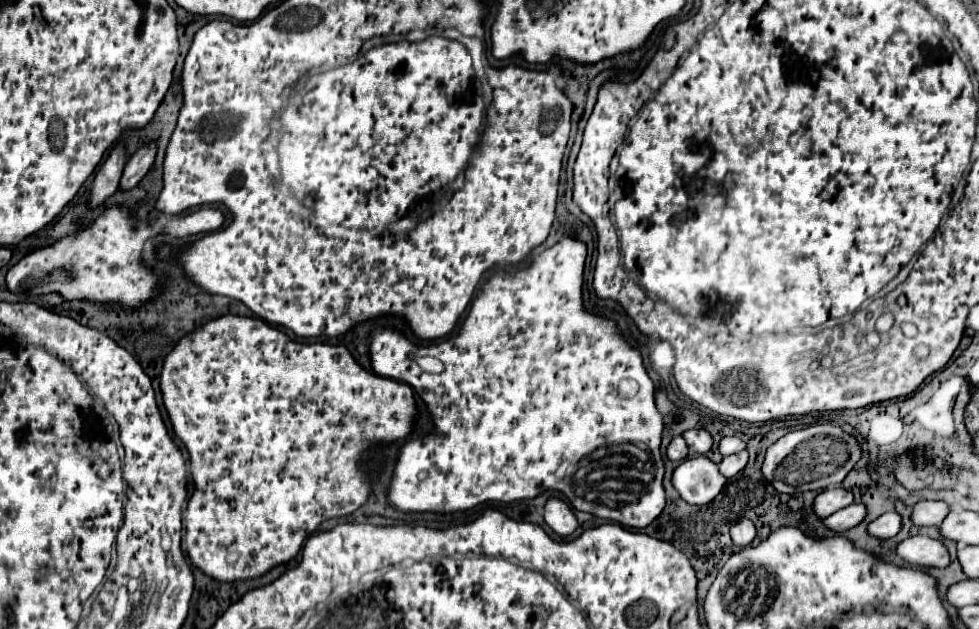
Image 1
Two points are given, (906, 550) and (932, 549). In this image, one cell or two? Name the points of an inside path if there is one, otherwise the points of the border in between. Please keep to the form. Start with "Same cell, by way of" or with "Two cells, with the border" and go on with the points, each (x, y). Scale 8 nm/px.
Same cell, by way of (919, 552)

